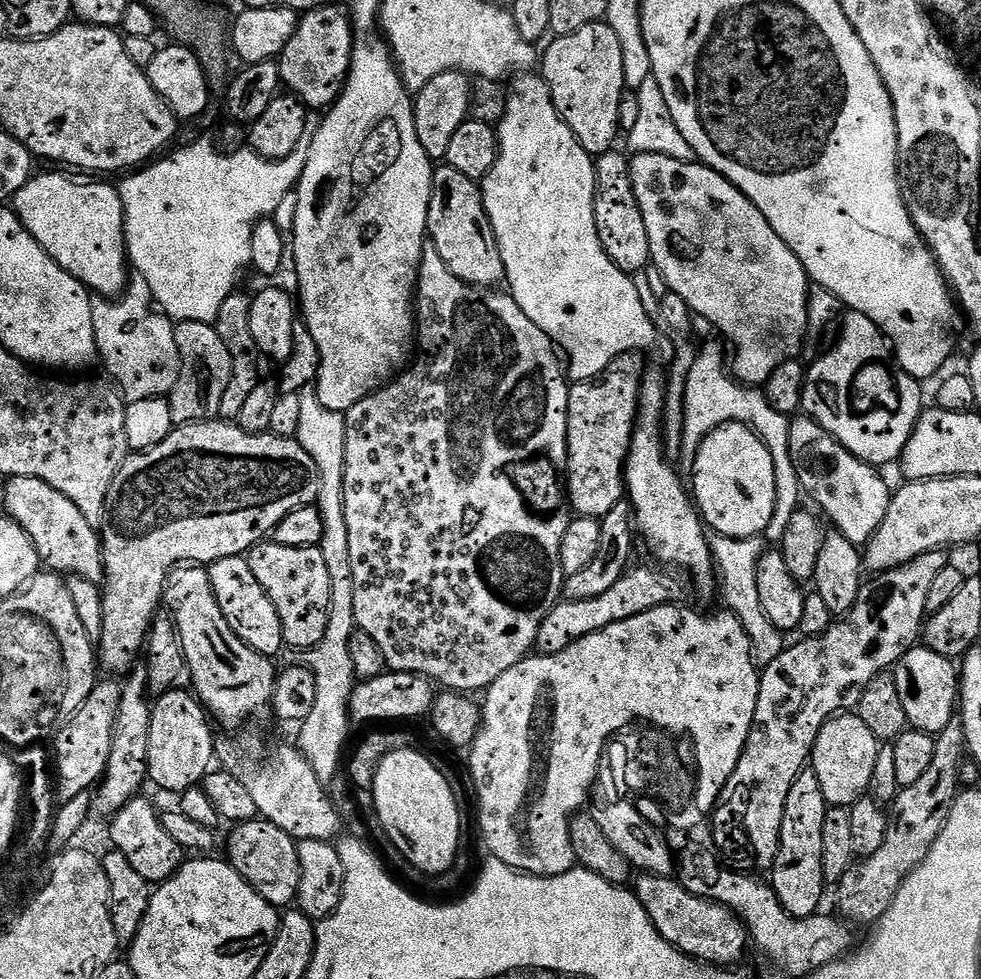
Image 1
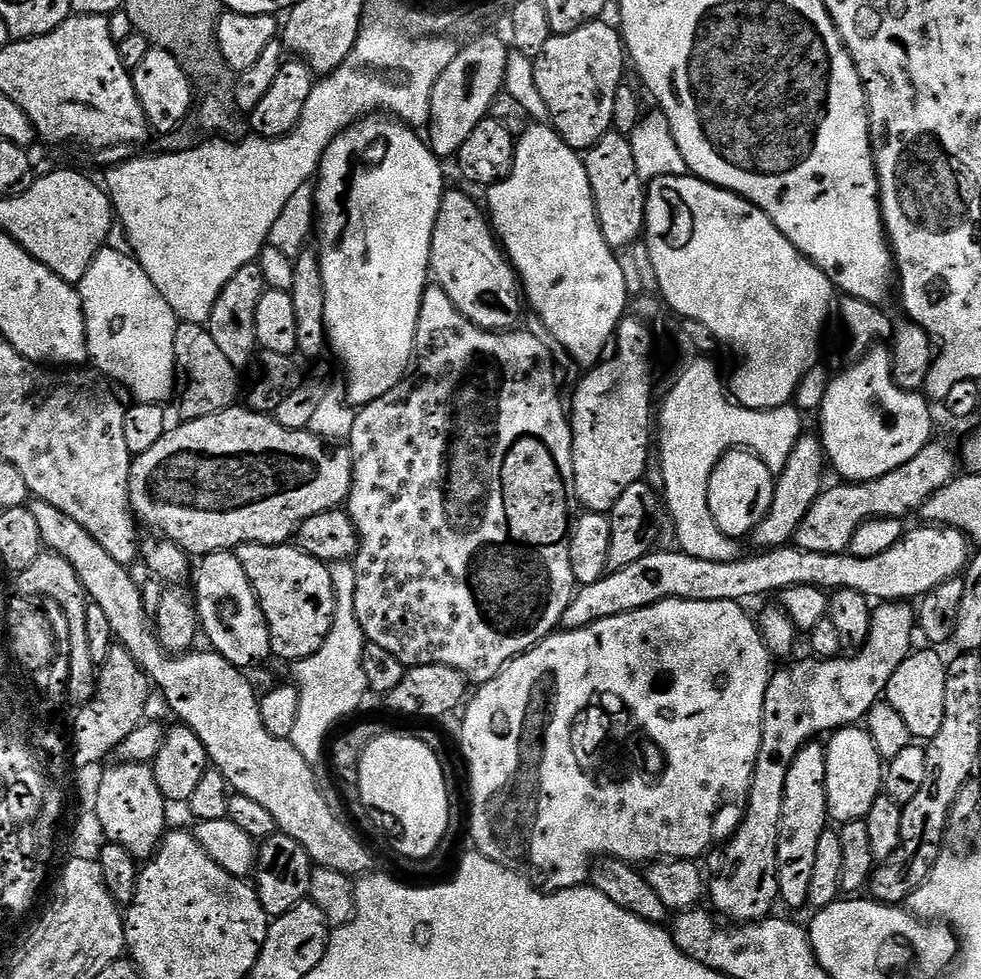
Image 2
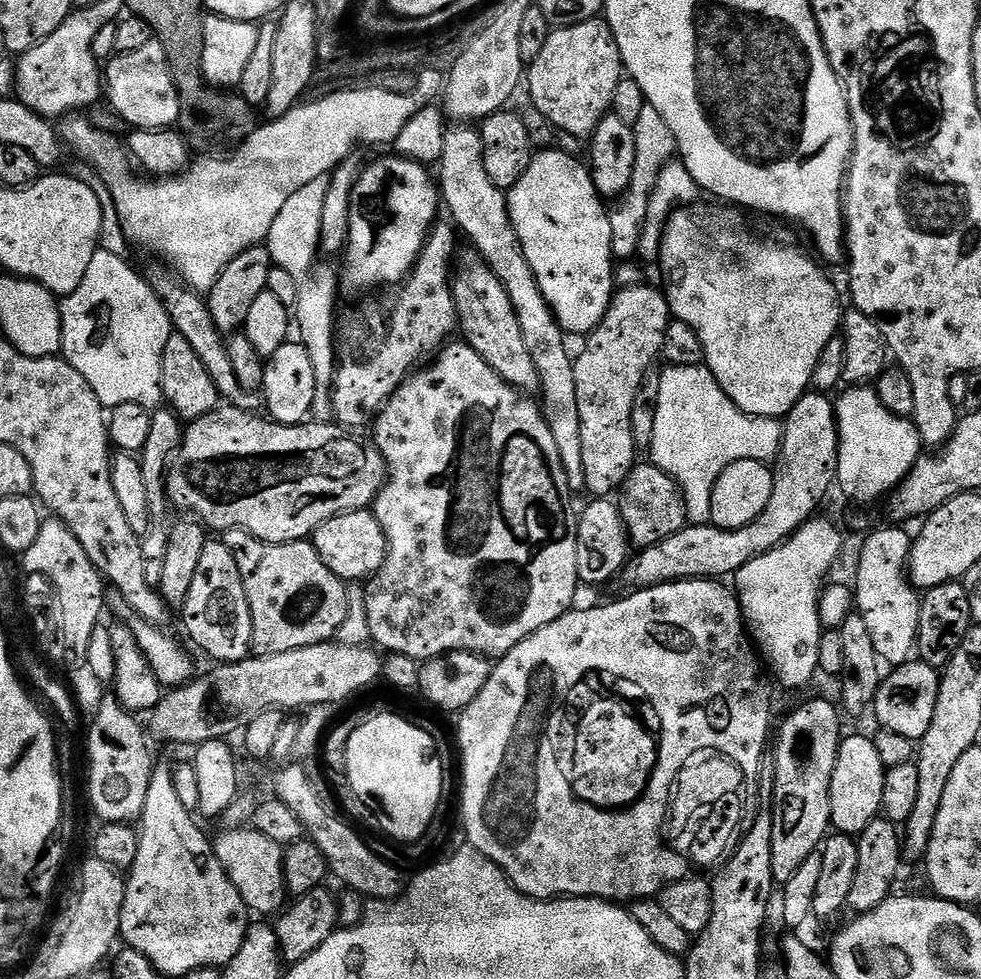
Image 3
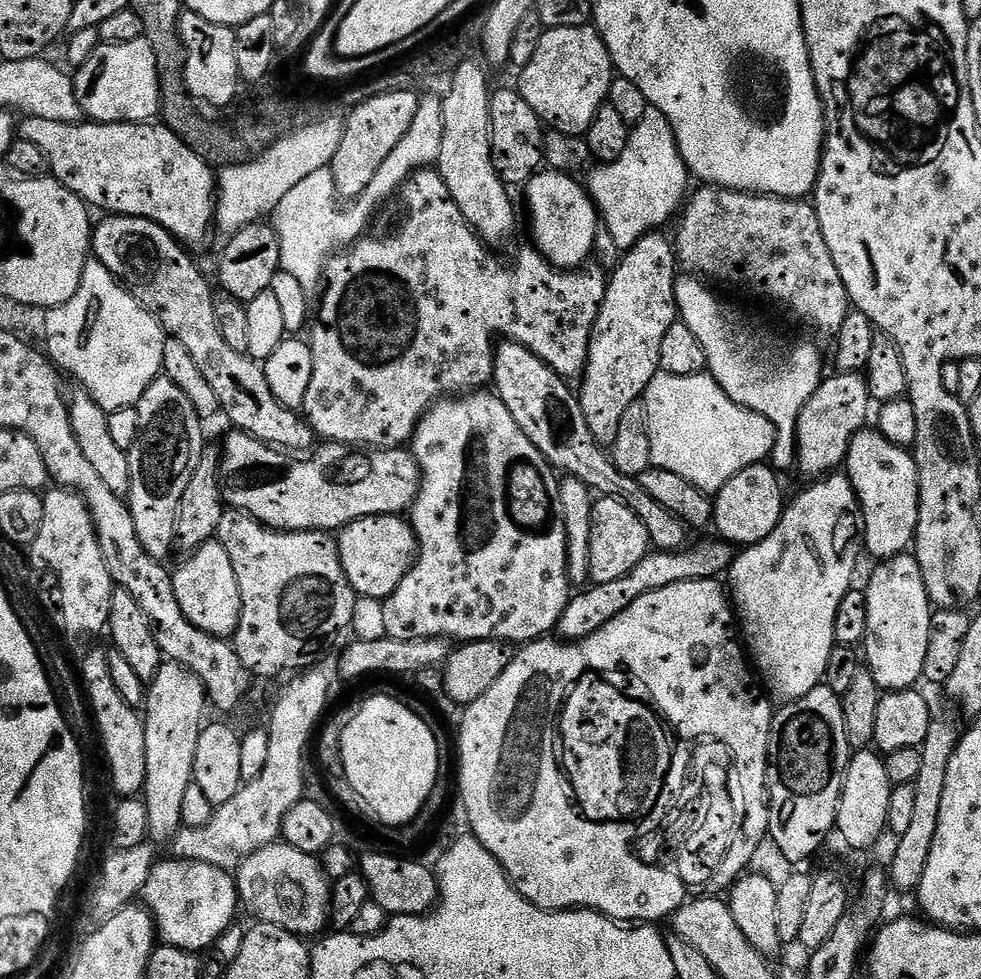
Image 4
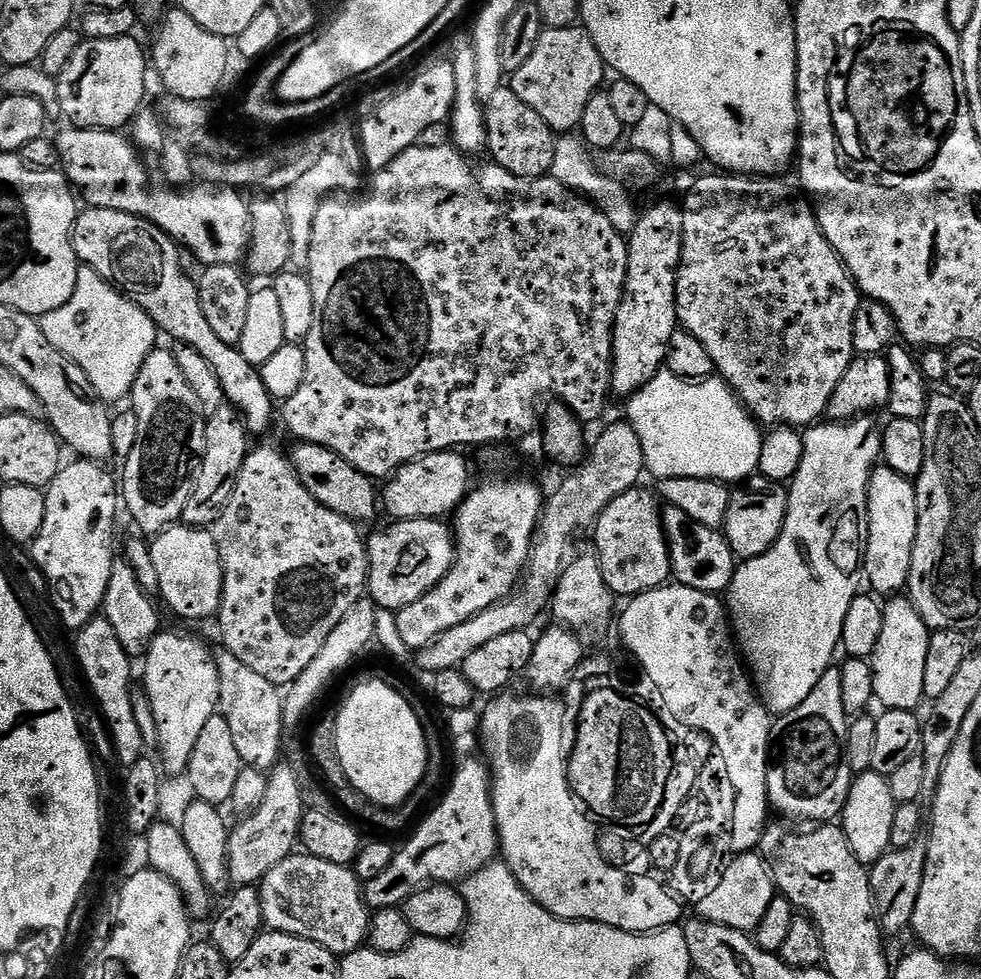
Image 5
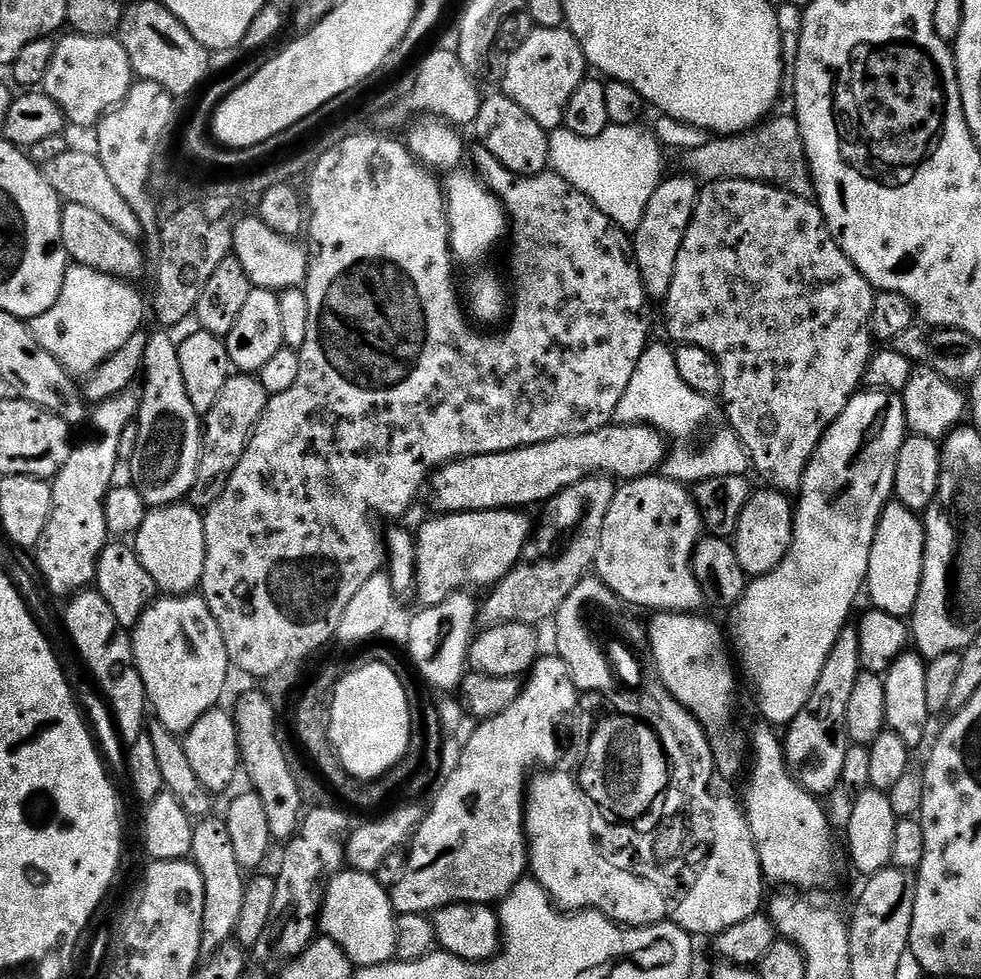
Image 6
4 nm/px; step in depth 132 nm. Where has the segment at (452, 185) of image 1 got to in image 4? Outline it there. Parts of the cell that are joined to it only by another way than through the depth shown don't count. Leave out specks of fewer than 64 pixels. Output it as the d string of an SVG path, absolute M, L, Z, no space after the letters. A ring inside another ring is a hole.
M508 338L494 348L493 389L495 395L510 410L510 418L518 422L522 434L538 446L538 450L557 473L578 478L591 488L597 497L609 496L634 510L642 518L642 526L648 531L649 545L658 552L679 552L687 549L690 529L660 502L654 502L648 491L635 476L624 476L615 468L609 453L590 434L586 426L586 414L582 414L579 395L568 389L569 381L559 376L553 368L543 364L525 344Z

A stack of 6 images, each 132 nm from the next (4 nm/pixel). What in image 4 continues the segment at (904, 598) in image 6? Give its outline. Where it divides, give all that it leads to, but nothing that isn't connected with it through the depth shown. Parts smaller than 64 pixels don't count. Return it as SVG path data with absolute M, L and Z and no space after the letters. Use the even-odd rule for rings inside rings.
M865 430L850 442L846 475L860 503L862 544L867 555L869 552L876 562L905 555L916 539L920 509L915 455L887 440L879 430Z

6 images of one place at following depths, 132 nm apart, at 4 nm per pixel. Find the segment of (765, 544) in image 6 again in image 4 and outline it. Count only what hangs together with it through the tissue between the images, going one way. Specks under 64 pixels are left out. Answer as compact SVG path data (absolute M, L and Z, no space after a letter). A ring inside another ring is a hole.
M767 463L755 464L738 474L734 474L734 478L730 478L730 482L726 482L726 486L722 486L722 490L715 493L714 528L717 528L721 532L717 533L727 543L733 546L757 544L758 542L762 542L776 529L786 507L786 496L784 500L784 492L780 489L779 479L781 480L781 477Z

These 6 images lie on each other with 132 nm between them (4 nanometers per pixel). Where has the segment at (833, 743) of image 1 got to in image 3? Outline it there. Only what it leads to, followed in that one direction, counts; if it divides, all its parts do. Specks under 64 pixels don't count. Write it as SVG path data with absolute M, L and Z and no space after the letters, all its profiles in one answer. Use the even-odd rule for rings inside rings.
M845 735L841 739L834 778L830 782L831 827L837 833L859 837L860 832L866 830L866 826L870 826L870 822L874 822L881 815L885 771L882 757L878 755L878 746L871 735Z

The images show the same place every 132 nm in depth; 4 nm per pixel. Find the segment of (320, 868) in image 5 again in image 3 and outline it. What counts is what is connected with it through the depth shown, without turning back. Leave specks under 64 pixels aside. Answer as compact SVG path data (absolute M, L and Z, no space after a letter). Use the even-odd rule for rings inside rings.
M245 826L224 830L224 833L214 840L214 851L218 862L222 862L222 870L226 870L230 882L234 882L234 890L238 890L249 913L256 915L257 912L260 915L257 917L272 918L285 907L285 849L281 845L270 842L266 834L258 834L255 828Z

